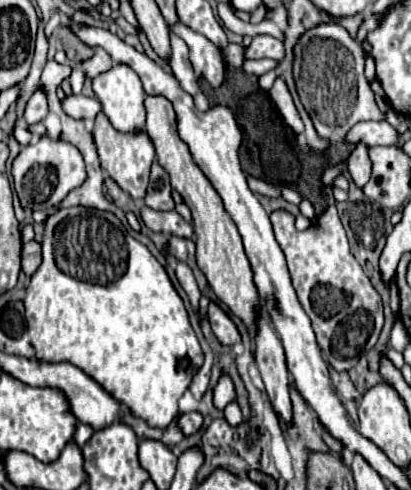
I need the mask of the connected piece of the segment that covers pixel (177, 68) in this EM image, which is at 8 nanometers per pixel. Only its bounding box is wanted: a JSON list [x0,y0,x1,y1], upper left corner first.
[170,34,200,96]

